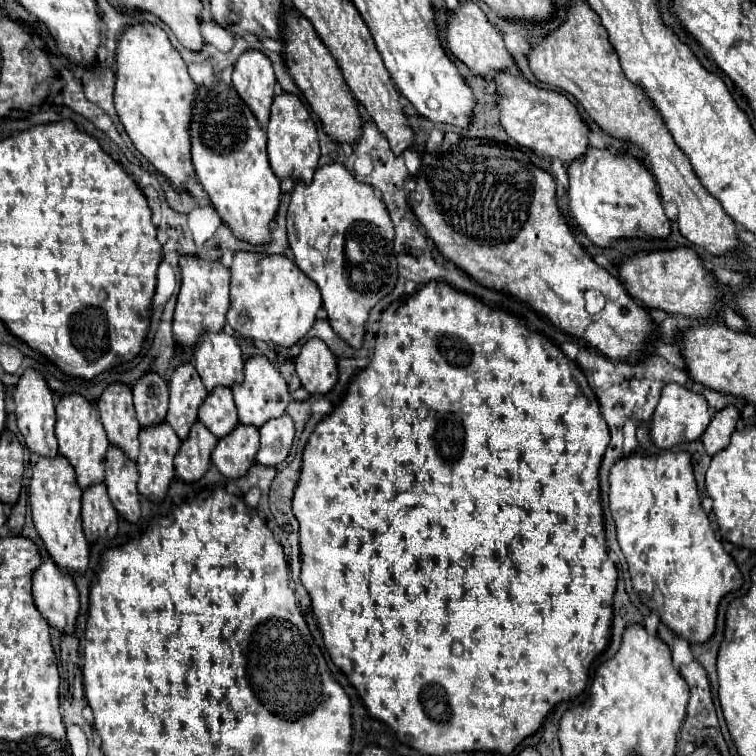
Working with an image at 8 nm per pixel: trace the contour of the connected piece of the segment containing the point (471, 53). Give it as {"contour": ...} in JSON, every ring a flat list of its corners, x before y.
{"contour":[[461,3,455,13,449,13,449,27,447,27,447,43,451,53,461,59,477,77,493,79,495,73,507,71,515,65,513,55,507,51,503,43,503,35,487,21,485,13,477,7,477,3]]}

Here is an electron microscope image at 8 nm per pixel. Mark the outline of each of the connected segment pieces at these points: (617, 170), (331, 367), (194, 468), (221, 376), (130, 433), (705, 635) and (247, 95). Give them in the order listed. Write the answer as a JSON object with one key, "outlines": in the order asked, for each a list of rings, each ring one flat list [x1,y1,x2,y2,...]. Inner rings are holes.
{"outlines":[[[589,147,585,159,569,165,569,205,587,239,601,249,611,249,617,241,635,239,637,235,645,239,667,239,671,233,655,179,631,155,617,157,609,151]],[[315,339,307,341,299,357,295,359,295,367,301,379,301,385,311,395,329,393,339,379,337,359,327,349,327,345,323,345,323,341,315,341]],[[197,421,195,429,191,429,191,437,181,443,181,449,175,457,177,479,185,483,197,483,211,465,211,451,215,445,217,437,205,429,201,421]],[[205,333,195,347,195,369,211,393,215,387,233,387,243,381,243,357,235,337]],[[121,383,109,385,99,397,97,409,109,443,135,461,139,451,139,423,135,421,131,389]],[[689,453,621,457,611,467,609,481,617,541,629,565,633,591,677,637,691,643,709,641,715,633,721,599,741,589,743,579,701,509]],[[245,51,235,63,233,87,253,111,257,123,265,127,269,123,275,95,275,73,271,61,261,51]]]}

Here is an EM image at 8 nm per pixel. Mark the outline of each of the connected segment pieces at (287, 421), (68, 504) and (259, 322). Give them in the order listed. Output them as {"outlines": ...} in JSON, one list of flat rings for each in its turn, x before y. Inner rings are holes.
{"outlines":[[[283,415,279,419,267,421,259,429,261,433,261,447,257,453,257,463,265,467,275,467,283,463,291,451,293,437,295,437,295,425,289,415]],[[57,455,55,459,41,457,33,463,33,477,29,485,29,505,35,529,45,543,45,549,55,565,63,573,83,575,89,565,89,545,83,537,83,527,79,521,81,511,81,489,75,483,75,469]],[[239,251,229,267,231,271,231,307,227,323,231,329,249,341,265,341,279,347,293,347,315,323,315,313,321,307,319,289,307,281,299,267,283,255,259,255]]]}

